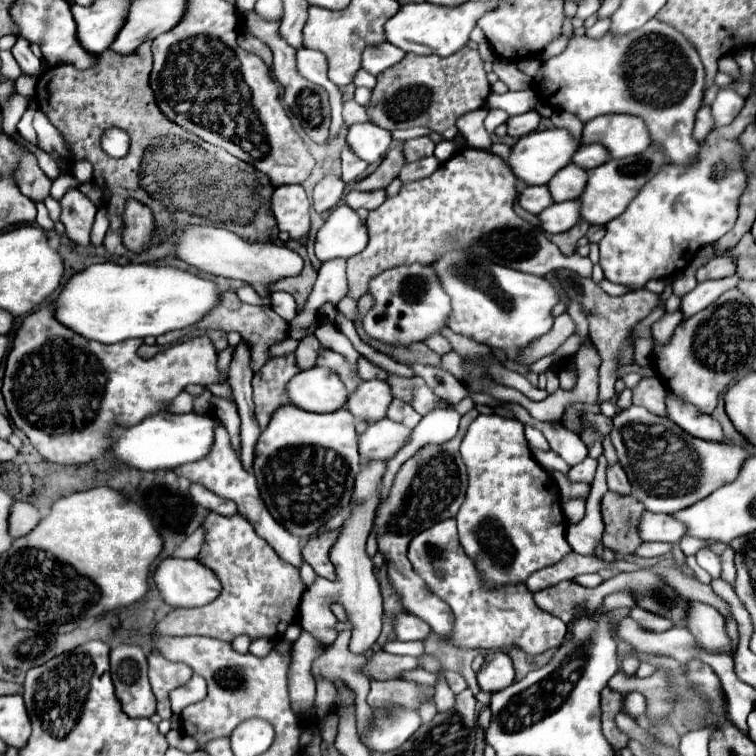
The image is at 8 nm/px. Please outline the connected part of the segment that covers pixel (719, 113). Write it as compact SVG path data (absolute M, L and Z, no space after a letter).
M726 87L716 93L716 99L712 103L712 115L716 119L716 127L728 125L734 121L734 117L744 107L744 97L738 95L734 89Z

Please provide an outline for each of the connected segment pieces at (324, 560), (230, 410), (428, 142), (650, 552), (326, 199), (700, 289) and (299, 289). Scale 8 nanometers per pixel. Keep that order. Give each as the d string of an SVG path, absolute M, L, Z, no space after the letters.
M338 529L326 531L326 533L318 533L314 537L310 537L304 547L302 547L302 557L308 565L312 565L312 569L316 571L316 575L324 577L324 579L334 579L334 565L330 563L330 547L332 543L338 539Z
M212 397L210 399L210 411L224 421L224 427L230 433L230 439L234 443L232 447L238 451L238 443L240 443L240 415L238 415L236 403L232 399L226 399L226 397Z
M416 137L410 141L404 141L406 161L410 163L410 161L418 161L422 157L428 157L434 153L434 147L436 147L436 143L430 137Z
M642 543L636 551L636 555L640 557L660 557L672 551L672 543Z
M328 175L324 177L316 187L314 187L314 209L316 213L324 213L328 209L332 209L340 197L342 197L342 191L344 191L344 183L342 179L334 177L334 175Z
M738 275L726 277L726 279L716 279L716 281L704 281L698 283L698 287L694 291L690 291L688 295L682 297L682 305L680 305L680 313L682 319L688 319L690 315L696 315L698 311L706 309L710 303L714 303L722 293L726 293L728 289L734 289L738 285Z
M304 261L304 269L300 275L286 277L286 279L278 281L278 291L290 293L296 299L298 309L302 309L306 297L310 295L312 287L314 287L314 281L316 281L316 269L310 265L310 261Z

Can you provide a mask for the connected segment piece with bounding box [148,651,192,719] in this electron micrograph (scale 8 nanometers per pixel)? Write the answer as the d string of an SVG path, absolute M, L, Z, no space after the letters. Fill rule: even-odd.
M150 651L148 655L148 677L150 677L150 685L152 691L158 699L158 715L162 719L170 719L172 717L172 709L170 709L170 701L168 701L168 693L180 685L184 685L192 673L190 667L182 665L182 663L172 663L166 661L158 651Z

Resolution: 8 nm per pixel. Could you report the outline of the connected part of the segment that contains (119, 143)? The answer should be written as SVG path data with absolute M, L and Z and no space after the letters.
M118 127L106 129L100 143L102 143L102 149L110 157L124 157L128 153L128 149L130 149L130 137L128 137L128 133L124 133Z

